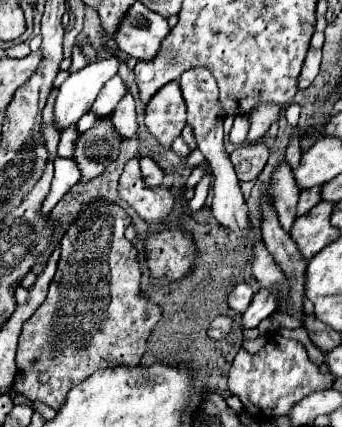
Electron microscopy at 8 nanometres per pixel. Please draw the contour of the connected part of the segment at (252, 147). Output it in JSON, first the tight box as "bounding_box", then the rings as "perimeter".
{"bounding_box":[230,142,268,182],"perimeter":[[[262,142],[240,144],[232,152],[232,158],[230,158],[230,162],[232,162],[232,166],[234,166],[240,182],[256,180],[256,176],[264,168],[266,160],[268,160],[268,146],[262,144]]]}

